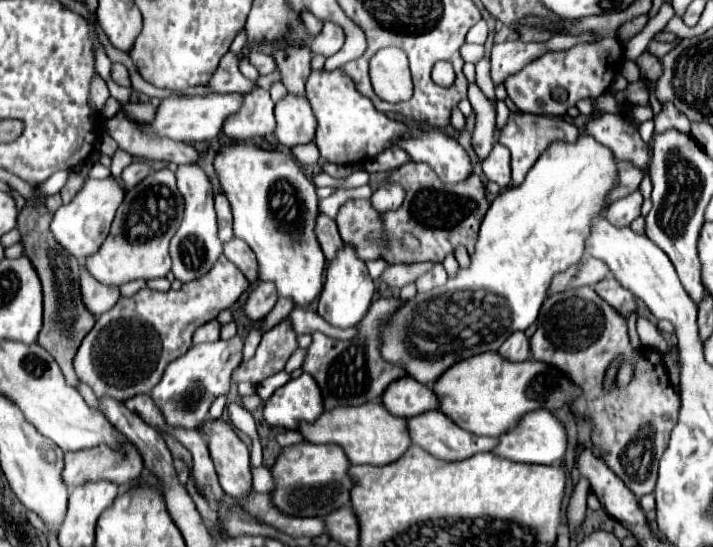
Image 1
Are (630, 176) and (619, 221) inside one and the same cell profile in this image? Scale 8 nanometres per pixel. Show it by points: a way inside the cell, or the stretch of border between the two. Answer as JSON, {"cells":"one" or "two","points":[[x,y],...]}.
{"cells":"two","points":[[608,204],[612,204],[614,201],[638,190]]}

